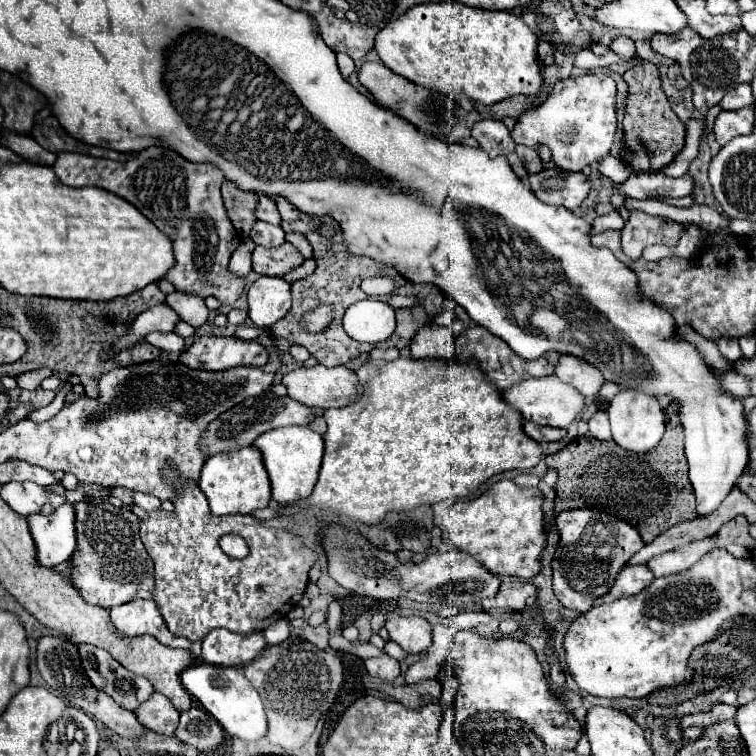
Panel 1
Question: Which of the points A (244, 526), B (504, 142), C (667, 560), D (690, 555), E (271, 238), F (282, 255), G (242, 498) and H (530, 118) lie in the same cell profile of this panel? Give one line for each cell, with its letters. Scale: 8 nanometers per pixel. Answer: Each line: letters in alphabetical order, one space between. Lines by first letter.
A
B
C D
E
F
G
H

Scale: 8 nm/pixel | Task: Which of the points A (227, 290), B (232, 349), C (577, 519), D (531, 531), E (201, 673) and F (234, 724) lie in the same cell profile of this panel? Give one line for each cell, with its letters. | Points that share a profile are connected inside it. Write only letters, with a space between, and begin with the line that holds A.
A
B
C
D
E F

